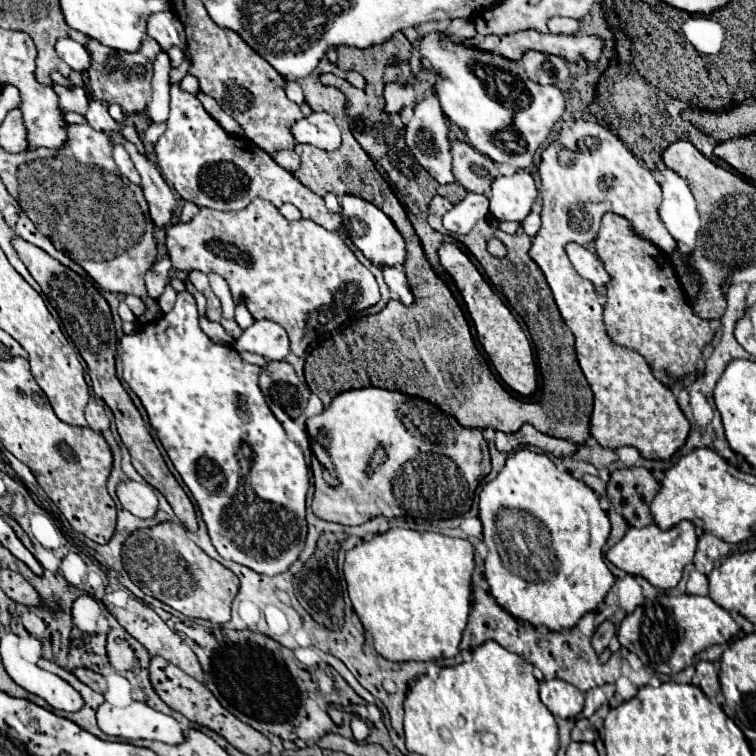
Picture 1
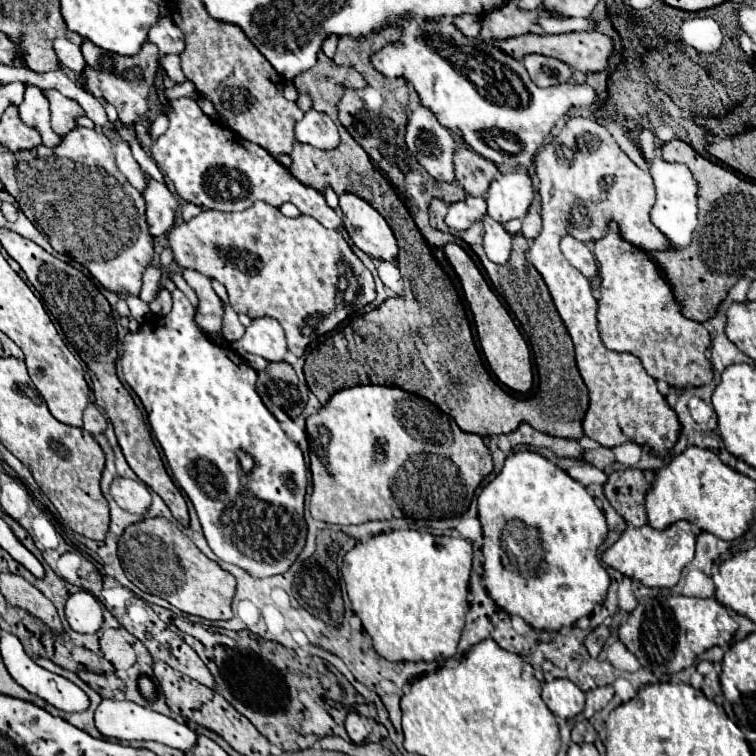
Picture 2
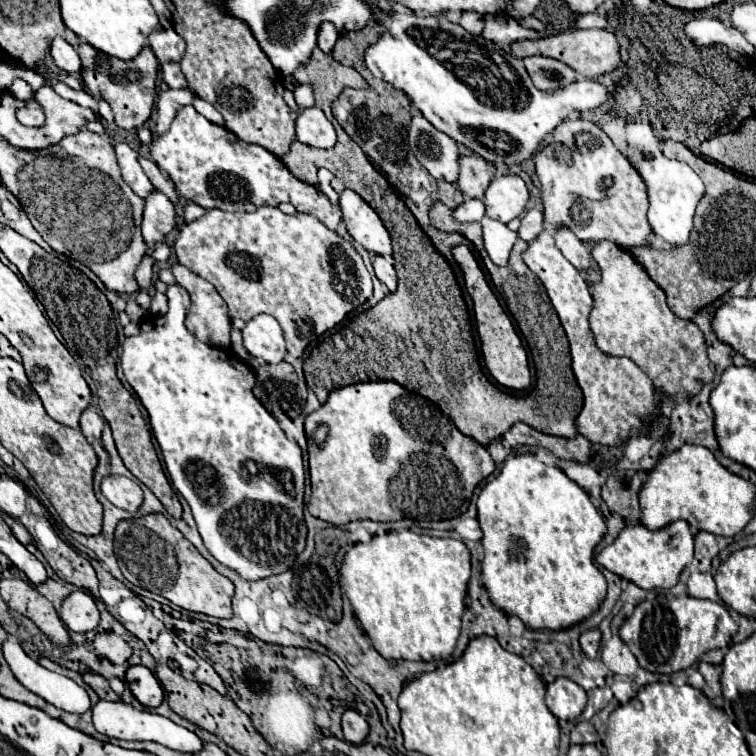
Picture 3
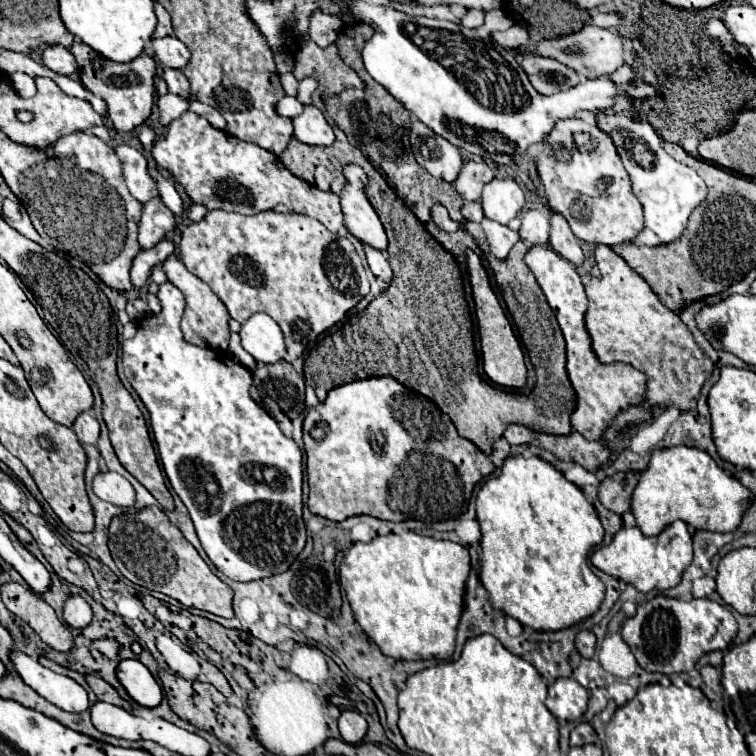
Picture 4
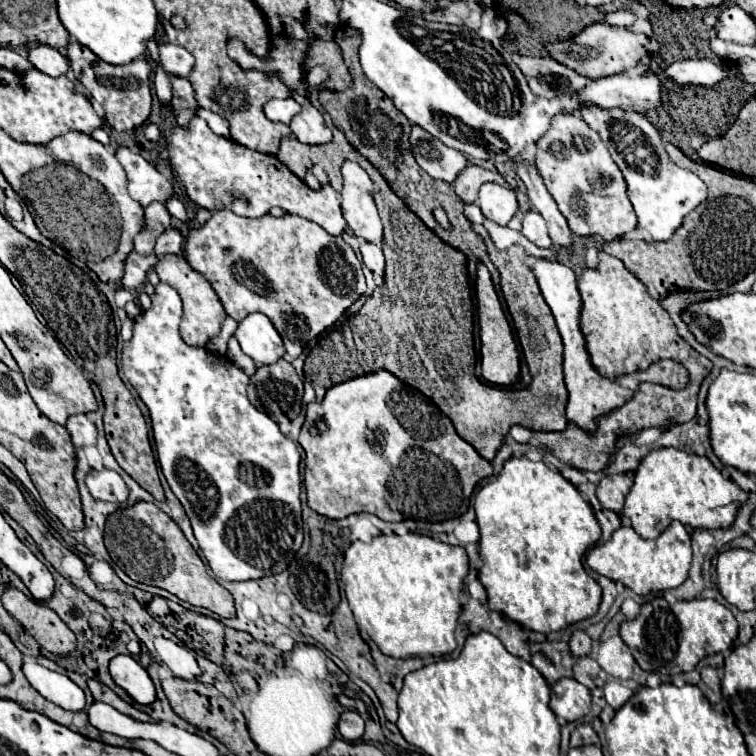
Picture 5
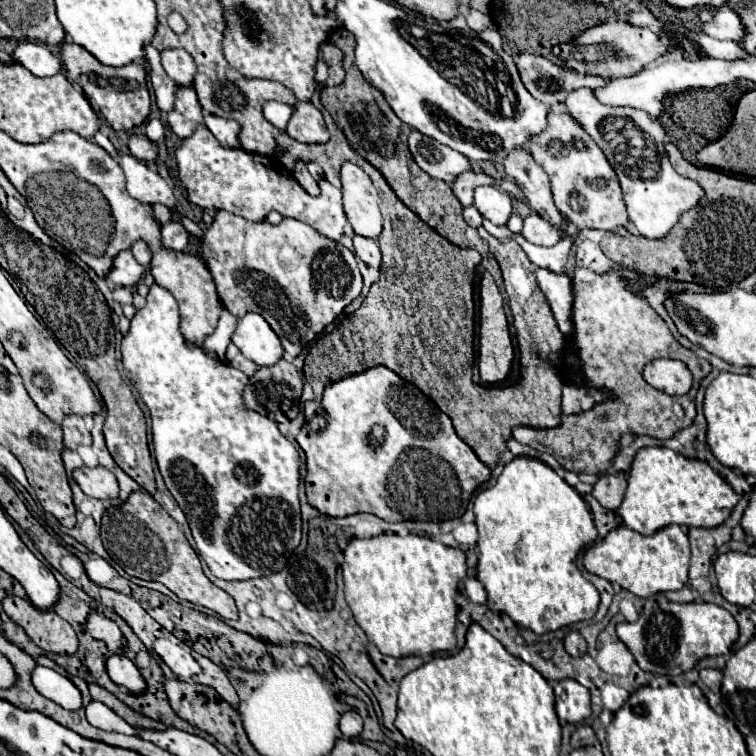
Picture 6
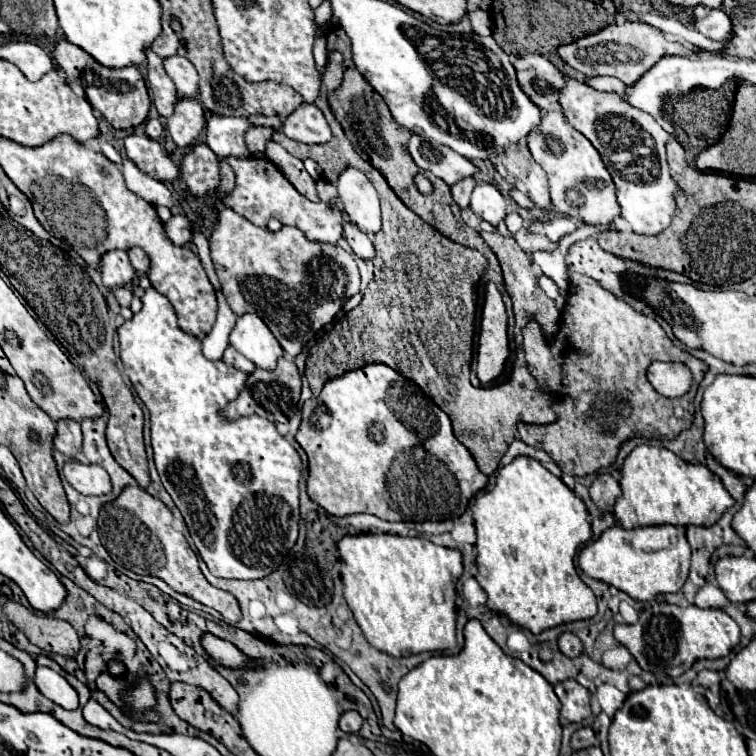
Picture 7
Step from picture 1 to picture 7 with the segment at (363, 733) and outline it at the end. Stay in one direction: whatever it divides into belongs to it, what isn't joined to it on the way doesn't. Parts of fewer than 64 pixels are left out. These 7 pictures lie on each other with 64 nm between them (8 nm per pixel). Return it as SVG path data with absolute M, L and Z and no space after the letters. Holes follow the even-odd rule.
M344 712L342 716L340 716L340 730L342 732L358 732L362 728L362 718L360 718L360 714L358 712Z

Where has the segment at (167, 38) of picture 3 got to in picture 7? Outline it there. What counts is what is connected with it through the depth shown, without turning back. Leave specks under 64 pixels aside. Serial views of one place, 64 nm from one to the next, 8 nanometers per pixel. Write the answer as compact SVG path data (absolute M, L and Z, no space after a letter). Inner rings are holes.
M178 52L176 56L164 58L164 70L176 84L176 90L180 96L196 96L198 94L198 72L194 64L186 58L186 54Z

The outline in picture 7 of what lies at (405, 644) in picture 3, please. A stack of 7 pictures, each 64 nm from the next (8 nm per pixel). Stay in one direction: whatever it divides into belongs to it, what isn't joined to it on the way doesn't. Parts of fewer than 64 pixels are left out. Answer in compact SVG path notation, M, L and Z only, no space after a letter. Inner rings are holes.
M356 534L338 542L344 598L362 628L366 640L390 656L442 652L456 646L456 582L462 576L462 554L438 546L426 538L402 538L396 534Z

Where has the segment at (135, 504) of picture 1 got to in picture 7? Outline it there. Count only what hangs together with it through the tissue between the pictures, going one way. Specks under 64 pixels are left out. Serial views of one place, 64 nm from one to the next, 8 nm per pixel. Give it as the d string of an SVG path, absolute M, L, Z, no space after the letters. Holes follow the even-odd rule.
M70 462L64 466L64 478L80 492L80 494L90 494L90 496L102 496L112 492L112 482L108 472L96 464L78 464Z

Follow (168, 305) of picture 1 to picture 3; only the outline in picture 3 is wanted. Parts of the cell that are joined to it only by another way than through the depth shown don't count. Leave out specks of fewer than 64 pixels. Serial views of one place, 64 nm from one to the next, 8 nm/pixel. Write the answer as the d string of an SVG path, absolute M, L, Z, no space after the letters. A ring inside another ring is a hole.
M154 292L152 294L152 306L150 306L152 314L164 316L164 312L168 312L168 298L164 296L164 292Z

